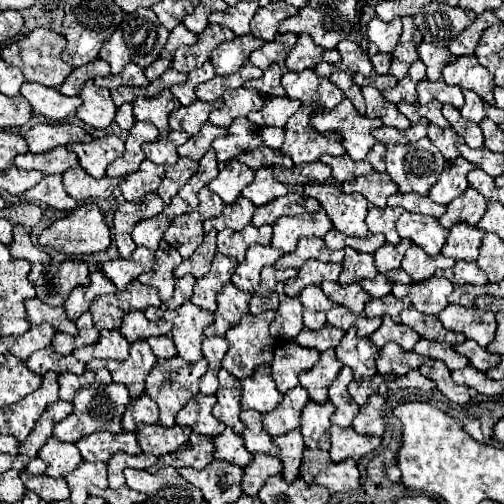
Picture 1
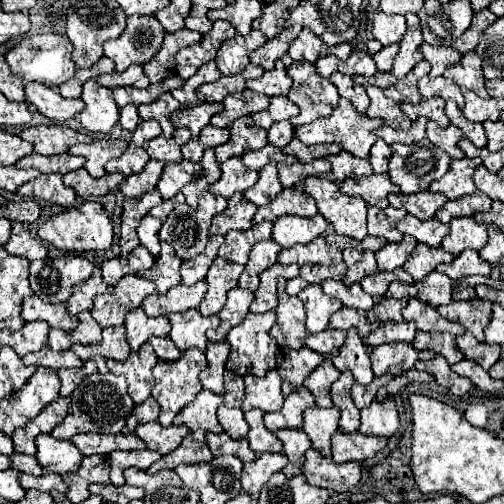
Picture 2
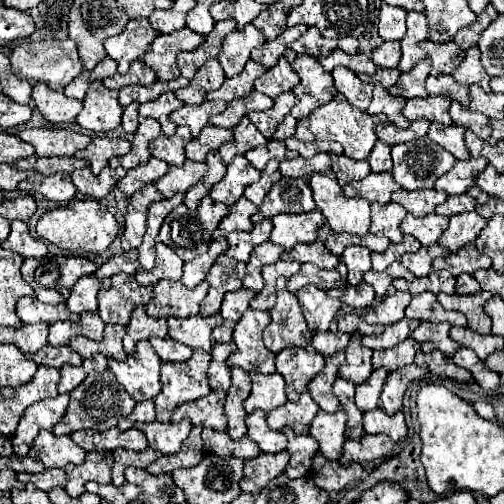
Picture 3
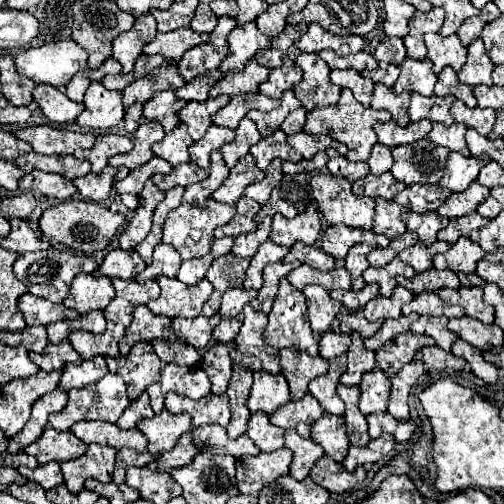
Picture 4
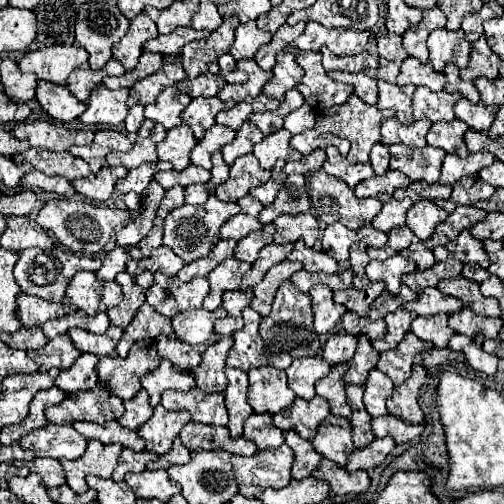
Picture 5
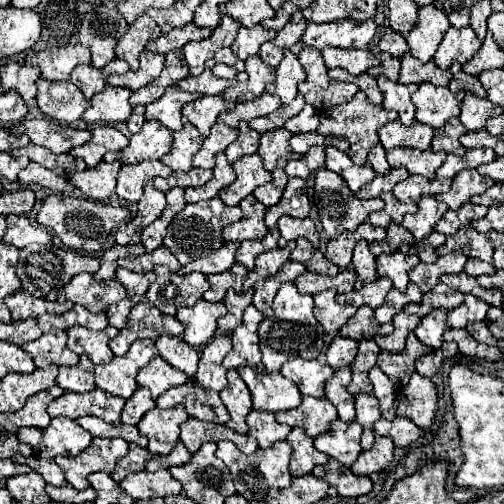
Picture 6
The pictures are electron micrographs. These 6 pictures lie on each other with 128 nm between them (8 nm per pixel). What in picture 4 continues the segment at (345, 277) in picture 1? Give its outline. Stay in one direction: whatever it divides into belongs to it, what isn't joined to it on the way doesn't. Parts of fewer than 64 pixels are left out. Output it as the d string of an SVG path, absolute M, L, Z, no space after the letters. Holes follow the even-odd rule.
M356 244L356 246L350 248L350 252L346 256L346 270L352 276L352 290L360 290L360 288L366 286L366 282L362 278L362 272L370 266L368 260L366 260L366 254L370 250L372 248L368 244Z

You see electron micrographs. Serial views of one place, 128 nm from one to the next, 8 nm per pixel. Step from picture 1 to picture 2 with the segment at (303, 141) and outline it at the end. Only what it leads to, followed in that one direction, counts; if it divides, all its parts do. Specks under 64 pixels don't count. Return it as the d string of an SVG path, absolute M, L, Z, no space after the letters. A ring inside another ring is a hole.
M292 140L288 146L282 148L284 154L294 154L300 162L310 162L314 158L324 158L328 154L338 154L342 148L338 144L320 144L320 146L304 146L298 140Z

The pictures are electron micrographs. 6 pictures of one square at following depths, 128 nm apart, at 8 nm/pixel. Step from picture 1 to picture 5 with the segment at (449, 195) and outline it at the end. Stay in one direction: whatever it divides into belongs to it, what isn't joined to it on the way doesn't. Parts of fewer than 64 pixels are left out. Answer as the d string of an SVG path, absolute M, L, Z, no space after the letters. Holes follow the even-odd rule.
M476 152L466 158L460 158L456 154L446 154L442 162L442 174L440 174L440 184L452 186L458 182L462 176L476 174L480 168L488 166L494 162L494 156L490 152Z

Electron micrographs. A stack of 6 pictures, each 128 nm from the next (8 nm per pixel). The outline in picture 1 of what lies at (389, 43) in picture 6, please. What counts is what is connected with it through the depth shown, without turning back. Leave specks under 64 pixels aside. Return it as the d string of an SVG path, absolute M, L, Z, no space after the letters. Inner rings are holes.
M378 52L374 56L370 56L370 62L374 64L374 70L378 74L386 74L390 70L390 64L392 64L392 54L384 54L384 52Z

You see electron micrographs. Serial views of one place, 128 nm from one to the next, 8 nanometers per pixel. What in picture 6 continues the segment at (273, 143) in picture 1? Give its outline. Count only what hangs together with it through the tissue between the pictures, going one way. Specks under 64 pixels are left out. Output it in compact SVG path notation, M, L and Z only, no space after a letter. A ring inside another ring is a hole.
M306 104L300 114L296 114L294 118L290 118L290 120L284 124L284 128L290 130L292 134L302 134L302 132L312 132L312 130L316 130L318 124L320 124L318 110Z

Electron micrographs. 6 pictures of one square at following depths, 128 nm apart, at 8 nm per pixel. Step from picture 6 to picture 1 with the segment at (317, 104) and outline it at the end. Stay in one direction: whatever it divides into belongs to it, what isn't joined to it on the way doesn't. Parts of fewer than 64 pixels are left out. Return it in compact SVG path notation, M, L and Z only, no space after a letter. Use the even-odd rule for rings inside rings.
M302 70L302 72L286 72L282 76L282 86L292 100L300 100L302 104L318 104L324 112L336 108L344 94L322 76L316 76L314 70Z

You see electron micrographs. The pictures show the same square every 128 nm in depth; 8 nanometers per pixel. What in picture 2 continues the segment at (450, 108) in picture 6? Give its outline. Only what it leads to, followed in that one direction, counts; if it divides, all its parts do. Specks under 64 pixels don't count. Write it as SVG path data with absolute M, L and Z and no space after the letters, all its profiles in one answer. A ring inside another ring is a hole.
M424 98L420 100L418 104L410 104L410 102L402 102L400 108L404 110L404 114L410 118L410 120L416 120L420 116L426 116L428 120L434 120L438 122L440 126L448 126L450 120L448 116L444 114L444 100L440 98Z

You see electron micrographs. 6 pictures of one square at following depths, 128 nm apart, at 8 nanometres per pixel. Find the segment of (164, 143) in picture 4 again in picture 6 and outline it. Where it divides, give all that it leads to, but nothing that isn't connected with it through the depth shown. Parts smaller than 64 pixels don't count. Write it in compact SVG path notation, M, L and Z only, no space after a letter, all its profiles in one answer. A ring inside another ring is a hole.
M184 124L184 128L180 132L174 132L174 144L172 144L172 150L162 156L160 160L170 166L172 170L190 170L192 168L192 158L194 154L202 148L202 142L204 142L204 136L196 130L196 126L192 124Z

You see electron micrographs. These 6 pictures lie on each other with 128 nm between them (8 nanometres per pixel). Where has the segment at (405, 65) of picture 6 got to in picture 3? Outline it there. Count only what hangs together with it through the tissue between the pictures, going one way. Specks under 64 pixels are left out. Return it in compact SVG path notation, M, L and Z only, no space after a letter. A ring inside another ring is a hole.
M424 58L410 72L404 72L400 80L390 88L390 94L402 98L426 98L426 78L430 76L430 64L432 60Z

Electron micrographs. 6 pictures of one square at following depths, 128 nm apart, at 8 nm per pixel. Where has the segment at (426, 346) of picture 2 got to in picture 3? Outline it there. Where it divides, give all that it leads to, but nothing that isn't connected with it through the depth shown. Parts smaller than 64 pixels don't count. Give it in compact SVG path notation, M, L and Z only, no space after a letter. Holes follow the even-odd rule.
M422 322L414 332L412 338L418 342L432 342L440 352L452 356L460 344L456 344L450 336L448 336L450 324L448 322L440 322L440 324L432 324L432 322Z

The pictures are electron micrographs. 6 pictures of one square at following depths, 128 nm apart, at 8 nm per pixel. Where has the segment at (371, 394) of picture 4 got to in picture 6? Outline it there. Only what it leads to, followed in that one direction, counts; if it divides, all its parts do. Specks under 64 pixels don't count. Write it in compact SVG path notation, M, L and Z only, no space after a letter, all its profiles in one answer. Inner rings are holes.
M374 366L370 370L370 382L374 386L374 394L380 400L380 410L382 410L382 418L394 420L396 418L396 388L390 382L390 378L378 368Z

